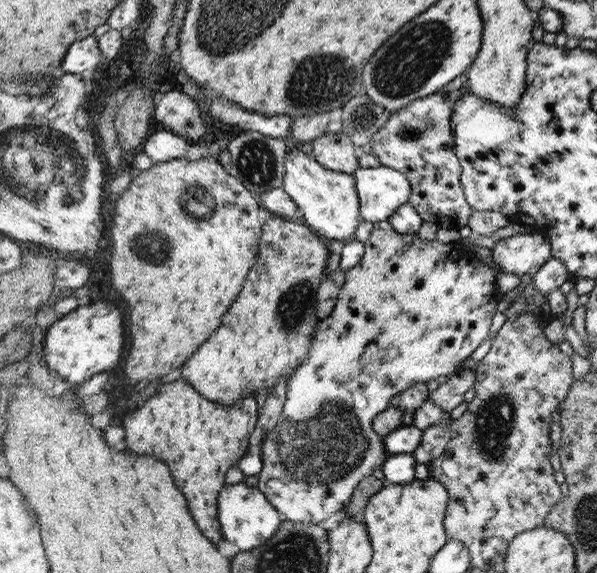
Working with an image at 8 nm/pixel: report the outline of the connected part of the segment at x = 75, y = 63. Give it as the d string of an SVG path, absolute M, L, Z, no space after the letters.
M92 35L73 44L64 60L61 73L80 75L91 68L97 68L104 60L100 38Z

